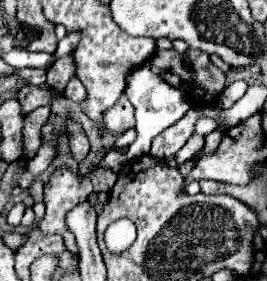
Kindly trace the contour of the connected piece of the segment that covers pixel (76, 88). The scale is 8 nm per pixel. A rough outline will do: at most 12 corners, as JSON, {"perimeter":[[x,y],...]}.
{"perimeter":[[77,76],[67,82],[65,98],[83,102],[87,90]]}

